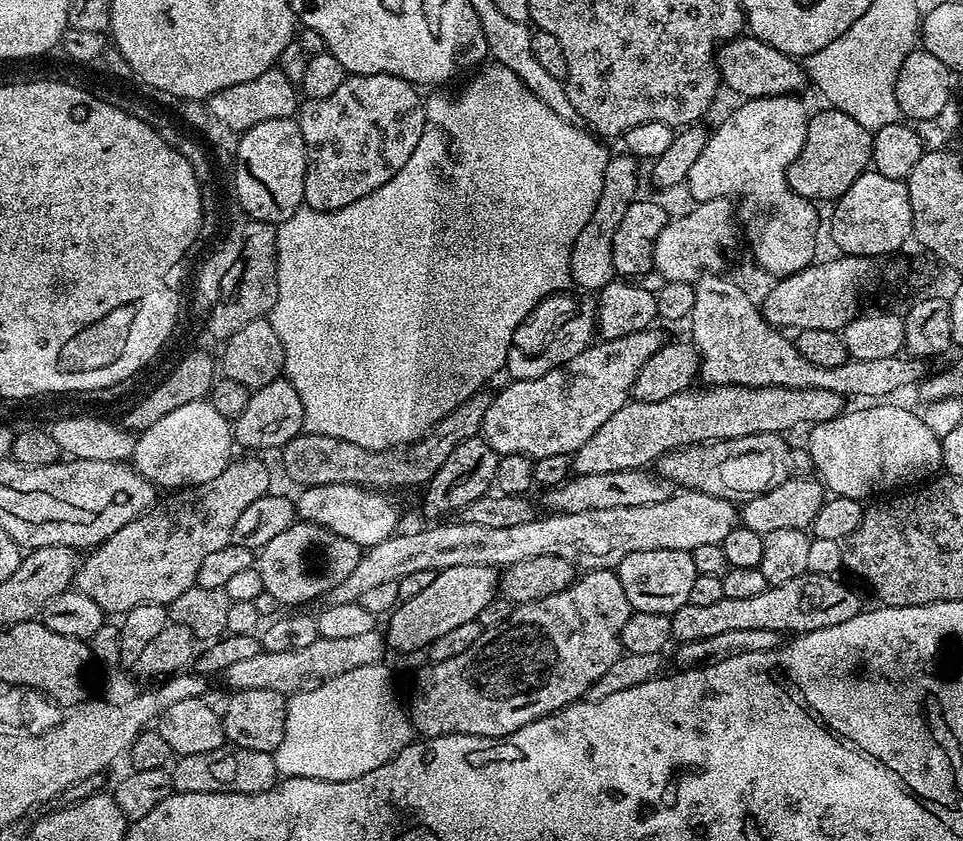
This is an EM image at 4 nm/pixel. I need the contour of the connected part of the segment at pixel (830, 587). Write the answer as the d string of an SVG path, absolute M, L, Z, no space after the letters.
M806 571L798 578L790 578L790 582L769 586L754 598L724 598L713 602L710 606L683 604L679 610L671 613L672 634L680 642L710 638L714 634L723 634L725 630L774 630L785 634L803 634L822 630L826 626L838 626L838 622L846 622L846 618L854 618L861 610L859 594L854 589L847 588L840 578Z

